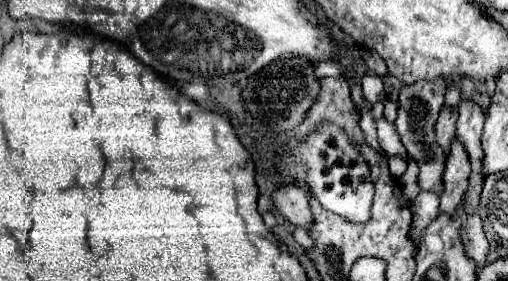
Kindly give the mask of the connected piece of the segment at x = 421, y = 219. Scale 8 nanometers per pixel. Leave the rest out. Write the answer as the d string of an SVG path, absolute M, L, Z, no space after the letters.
M420 193L412 203L410 203L410 211L412 211L412 229L410 229L410 237L414 241L414 245L420 243L422 231L434 221L439 215L439 196L436 193Z

